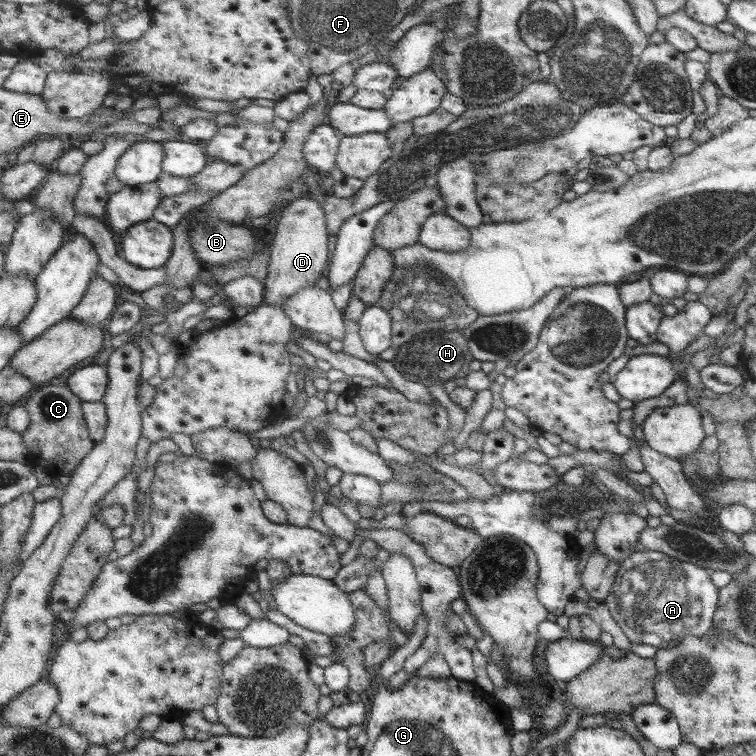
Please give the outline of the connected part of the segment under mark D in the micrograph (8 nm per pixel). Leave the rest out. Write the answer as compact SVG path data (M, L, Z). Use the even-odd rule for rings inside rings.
M303 196L282 210L271 247L268 276L264 282L264 303L282 308L292 294L297 294L307 286L313 286L320 276L326 275L330 264L328 235L326 216L322 206L313 198Z

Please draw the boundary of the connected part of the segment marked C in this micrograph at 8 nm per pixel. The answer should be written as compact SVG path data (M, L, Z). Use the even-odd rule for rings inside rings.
M41 385L28 395L26 412L30 413L30 424L21 434L24 444L29 450L28 465L43 468L50 476L72 476L76 467L84 460L84 457L92 452L95 442L89 437L89 430L83 417L83 401L66 386Z

